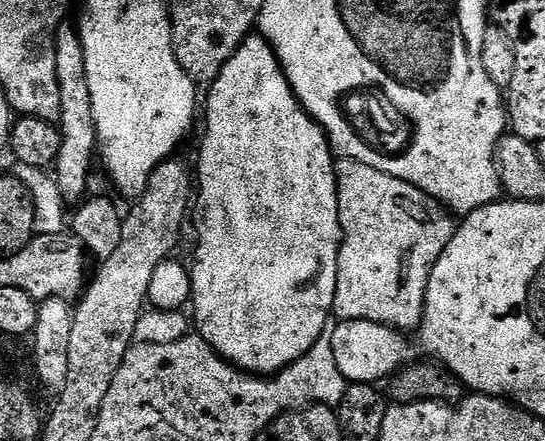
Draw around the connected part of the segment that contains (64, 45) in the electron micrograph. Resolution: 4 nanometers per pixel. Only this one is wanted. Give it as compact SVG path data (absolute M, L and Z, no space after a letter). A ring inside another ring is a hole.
M69 24L61 25L57 32L55 47L57 48L57 82L61 84L61 116L57 125L63 139L61 152L53 167L53 177L61 188L63 201L75 204L88 193L86 190L91 182L91 161L96 161L97 158L93 96L89 96L89 75L85 72L85 48L80 31L76 27L74 30Z

